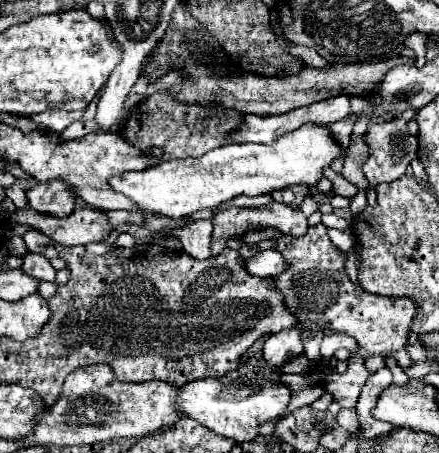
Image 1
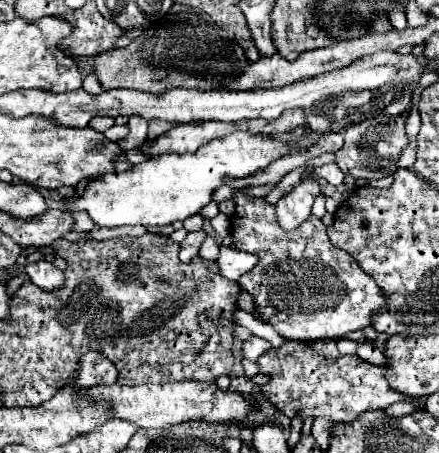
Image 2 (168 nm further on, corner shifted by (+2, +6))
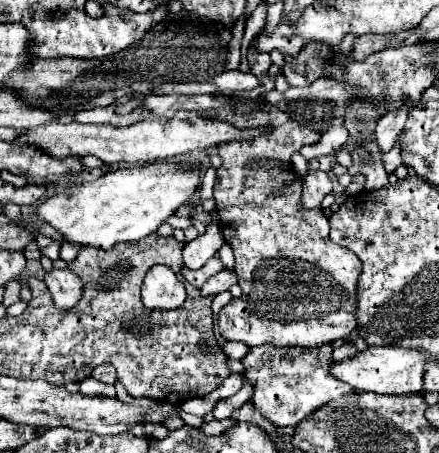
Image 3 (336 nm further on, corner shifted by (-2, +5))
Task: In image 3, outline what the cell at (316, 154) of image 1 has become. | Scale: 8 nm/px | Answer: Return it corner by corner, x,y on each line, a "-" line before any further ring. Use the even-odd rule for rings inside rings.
160,163
134,169
118,169
90,181
82,181
64,193
48,197
36,207
36,215
54,227
66,243
94,249
110,249
116,243
140,241
154,233
166,217
184,205
198,187
200,175
188,165

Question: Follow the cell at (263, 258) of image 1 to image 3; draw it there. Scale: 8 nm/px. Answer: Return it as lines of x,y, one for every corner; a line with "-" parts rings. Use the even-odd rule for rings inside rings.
224,269
224,271
212,275
212,277
200,287
200,295
202,295
202,297
214,297
214,295
218,295
218,293
222,293
222,291
228,291
236,281
238,281
238,279
236,279
236,273
230,273
230,271

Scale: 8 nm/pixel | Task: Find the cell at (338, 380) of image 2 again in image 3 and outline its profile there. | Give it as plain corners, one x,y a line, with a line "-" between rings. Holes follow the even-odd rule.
330,343
318,347
274,347
258,345
250,347
242,359
244,377
252,383
250,403
274,425
298,425
306,415
314,413
320,405
352,395
354,389
334,379
330,371
332,347

